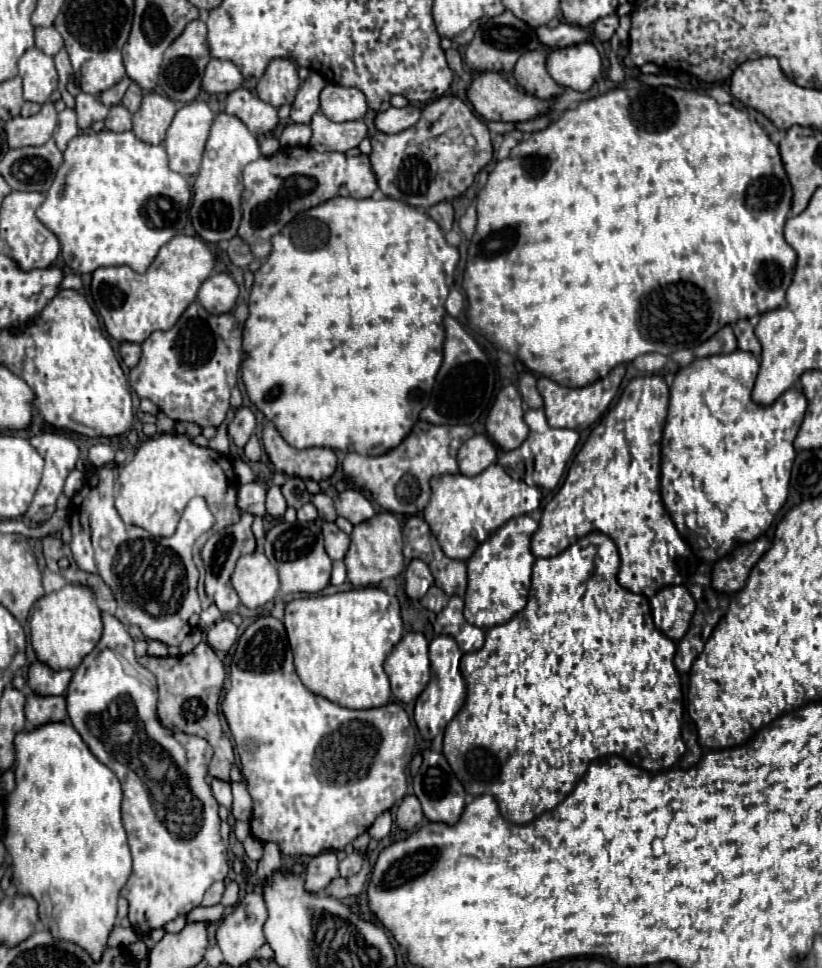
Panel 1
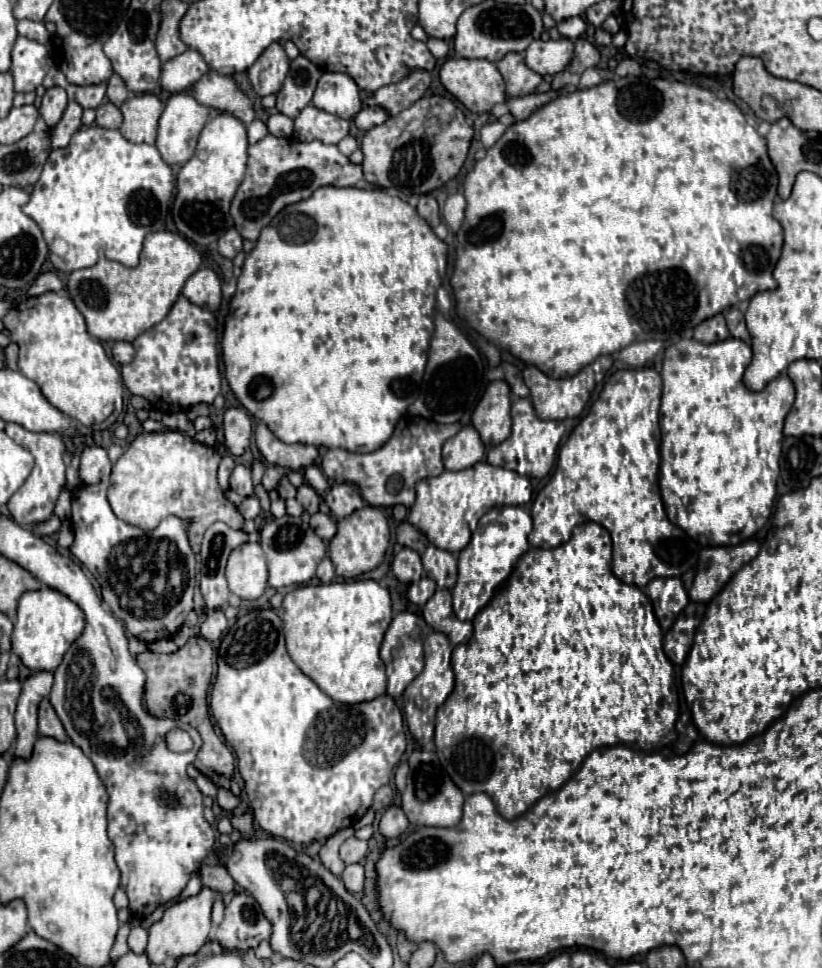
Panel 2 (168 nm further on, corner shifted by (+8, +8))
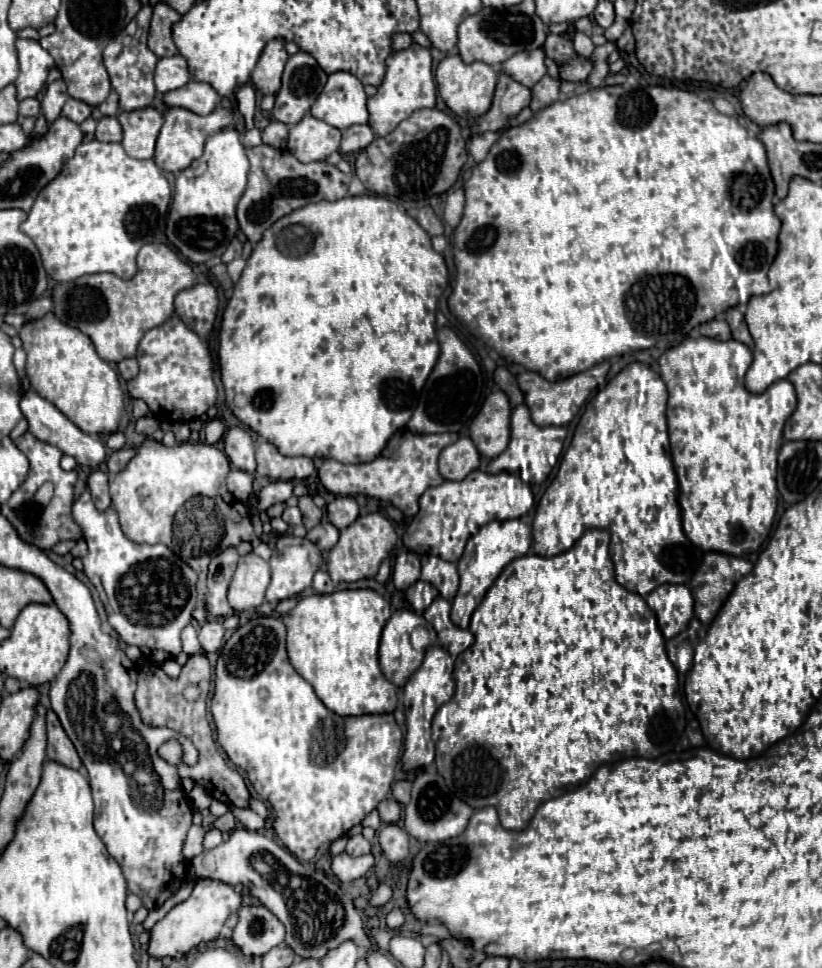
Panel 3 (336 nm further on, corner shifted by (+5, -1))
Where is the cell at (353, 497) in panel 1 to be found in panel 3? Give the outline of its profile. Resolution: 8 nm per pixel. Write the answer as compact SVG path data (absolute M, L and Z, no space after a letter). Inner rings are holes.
M337 496L327 504L327 518L339 530L345 530L359 516L359 506L351 496Z

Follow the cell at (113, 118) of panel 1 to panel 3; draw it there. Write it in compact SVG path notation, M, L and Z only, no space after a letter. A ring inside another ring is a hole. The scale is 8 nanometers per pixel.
M113 116L113 118L101 118L97 122L97 130L95 130L95 138L99 142L121 142L123 138L123 132L121 132L121 124L119 120Z

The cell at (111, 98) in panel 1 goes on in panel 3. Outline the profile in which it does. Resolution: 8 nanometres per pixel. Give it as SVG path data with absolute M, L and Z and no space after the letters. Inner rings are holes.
M69 98L69 100L65 102L63 110L61 110L61 116L69 118L69 120L73 120L73 122L77 122L77 124L81 124L85 118L89 118L89 116L91 116L91 106L83 104L81 100Z

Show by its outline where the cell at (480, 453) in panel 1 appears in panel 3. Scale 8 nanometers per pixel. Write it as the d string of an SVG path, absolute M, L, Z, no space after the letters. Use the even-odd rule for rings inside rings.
M459 438L455 444L447 446L439 454L439 474L445 480L461 480L469 472L477 470L479 452L471 438Z

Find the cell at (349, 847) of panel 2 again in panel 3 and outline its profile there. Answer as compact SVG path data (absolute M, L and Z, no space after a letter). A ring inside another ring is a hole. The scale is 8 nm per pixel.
M361 834L351 836L351 838L347 840L345 852L347 852L349 856L363 856L363 854L369 854L369 850L371 850L371 846L369 846L369 842L367 842Z

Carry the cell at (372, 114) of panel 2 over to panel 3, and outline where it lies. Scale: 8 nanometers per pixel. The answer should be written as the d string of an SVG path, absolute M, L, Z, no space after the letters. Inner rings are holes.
M351 126L349 130L343 130L343 138L341 138L341 146L339 152L341 154L351 154L351 152L359 152L365 146L369 146L369 142L373 140L373 132L371 128L365 126Z

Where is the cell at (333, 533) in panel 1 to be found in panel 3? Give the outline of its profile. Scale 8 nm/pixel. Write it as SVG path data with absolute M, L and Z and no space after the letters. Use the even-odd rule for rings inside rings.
M323 520L323 522L317 524L313 530L307 532L307 538L309 538L321 552L327 552L327 550L331 550L331 548L337 544L337 540L339 540L339 530L337 530L331 522Z

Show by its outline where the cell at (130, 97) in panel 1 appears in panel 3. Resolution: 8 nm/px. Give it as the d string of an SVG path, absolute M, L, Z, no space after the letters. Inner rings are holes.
M111 90L111 94L107 96L107 100L105 100L103 104L99 104L99 112L101 112L103 116L117 116L117 114L119 114L119 104L117 104L117 100L119 100L119 96Z

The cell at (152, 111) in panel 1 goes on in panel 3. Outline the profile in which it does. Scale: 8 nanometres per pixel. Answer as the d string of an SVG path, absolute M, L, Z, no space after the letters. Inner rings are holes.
M141 108L121 112L119 122L123 128L123 148L131 158L149 160L155 154L155 140L163 126L163 116L155 108Z

